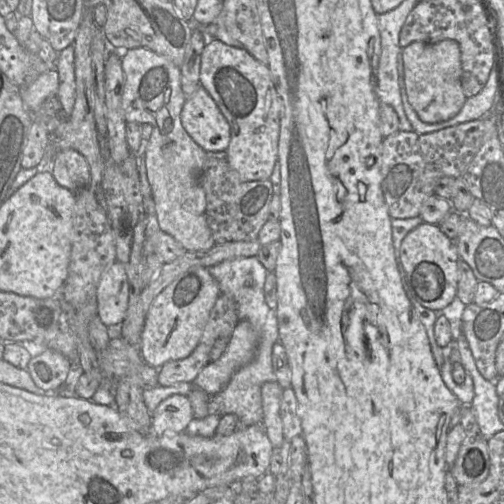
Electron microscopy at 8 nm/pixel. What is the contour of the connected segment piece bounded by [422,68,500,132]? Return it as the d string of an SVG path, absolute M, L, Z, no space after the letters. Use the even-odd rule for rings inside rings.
M494 68L483 89L476 95L466 99L461 110L449 120L431 124L422 123L429 127L429 132L439 131L461 123L477 120L485 116L493 107L496 95L500 95L500 85Z

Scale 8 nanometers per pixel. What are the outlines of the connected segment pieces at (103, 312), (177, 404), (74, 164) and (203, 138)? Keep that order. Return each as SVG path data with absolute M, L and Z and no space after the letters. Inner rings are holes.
M116 261L101 275L97 287L97 316L106 326L121 325L129 301L129 283L123 266Z
M171 395L152 412L152 434L160 436L166 432L185 432L193 418L189 398L186 395Z
M74 149L58 151L50 165L50 172L60 186L74 193L87 187L90 181L89 164Z
M200 86L186 100L180 118L185 131L204 151L226 151L230 126L205 88Z

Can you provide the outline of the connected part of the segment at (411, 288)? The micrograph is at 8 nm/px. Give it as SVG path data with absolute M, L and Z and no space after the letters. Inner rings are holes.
M422 222L402 240L397 251L407 295L409 294L423 307L439 311L447 307L457 294L459 254L454 241L449 239L435 224Z

